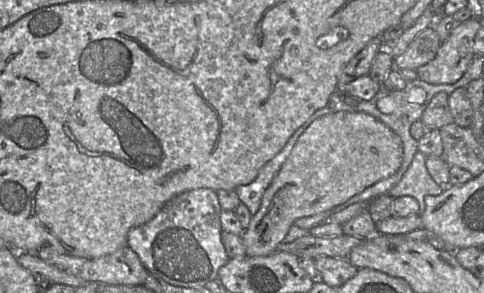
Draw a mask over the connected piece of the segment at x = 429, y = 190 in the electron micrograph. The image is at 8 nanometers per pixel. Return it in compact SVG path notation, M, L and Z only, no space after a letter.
M418 151L401 180L388 192L393 199L402 196L415 198L419 204L418 215L425 211L424 197L440 195L444 189L431 178L425 163L426 156Z

